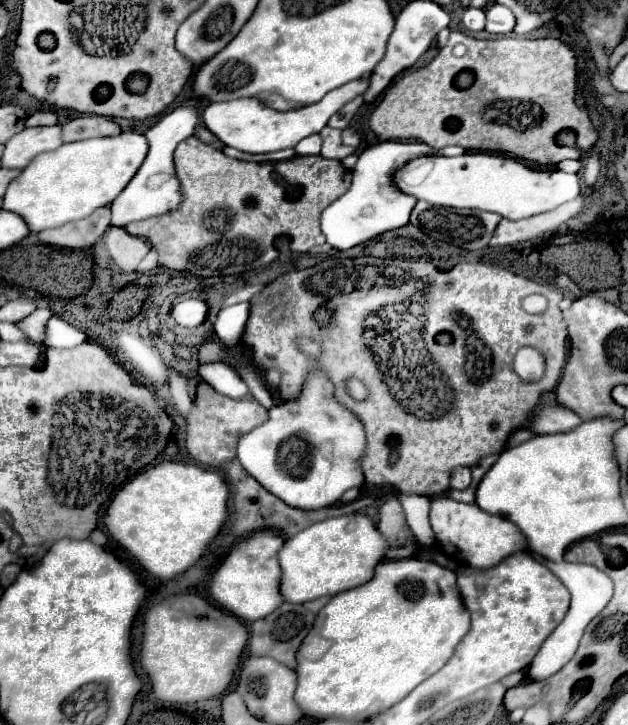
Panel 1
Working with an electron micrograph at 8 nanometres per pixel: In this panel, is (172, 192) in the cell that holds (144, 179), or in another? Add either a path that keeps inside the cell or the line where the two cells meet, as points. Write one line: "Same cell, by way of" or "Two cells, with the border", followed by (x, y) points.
Same cell, by way of (144, 195)

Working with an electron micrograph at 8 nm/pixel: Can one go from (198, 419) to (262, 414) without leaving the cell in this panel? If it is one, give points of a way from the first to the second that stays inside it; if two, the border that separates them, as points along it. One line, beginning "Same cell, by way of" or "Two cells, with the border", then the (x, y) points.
Same cell, by way of (201, 414)

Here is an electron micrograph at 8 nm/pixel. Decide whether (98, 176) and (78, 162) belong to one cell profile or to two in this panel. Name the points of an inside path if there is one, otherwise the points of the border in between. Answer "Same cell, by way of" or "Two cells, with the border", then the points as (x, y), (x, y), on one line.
Same cell, by way of (88, 172)

